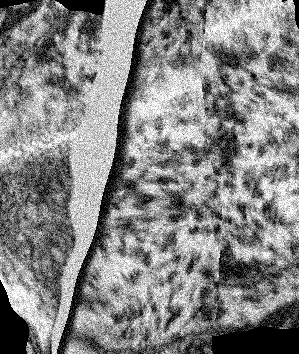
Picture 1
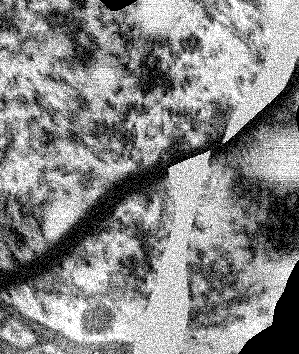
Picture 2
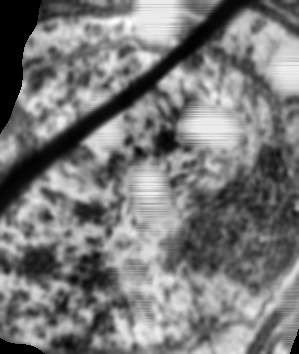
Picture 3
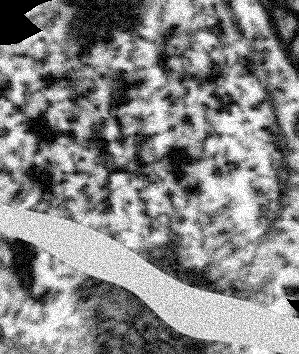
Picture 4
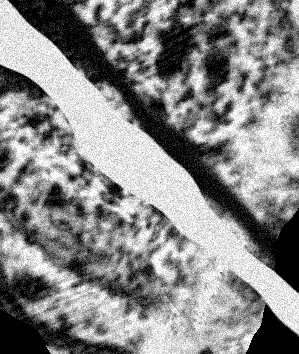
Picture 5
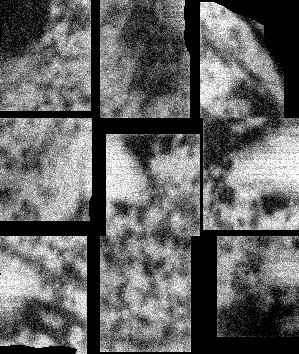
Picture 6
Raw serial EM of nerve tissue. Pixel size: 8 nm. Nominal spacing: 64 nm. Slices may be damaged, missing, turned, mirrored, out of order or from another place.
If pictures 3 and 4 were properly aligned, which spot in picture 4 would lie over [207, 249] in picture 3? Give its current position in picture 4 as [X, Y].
[106, 307]

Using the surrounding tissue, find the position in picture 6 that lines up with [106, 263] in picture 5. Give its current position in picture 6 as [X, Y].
[153, 327]

